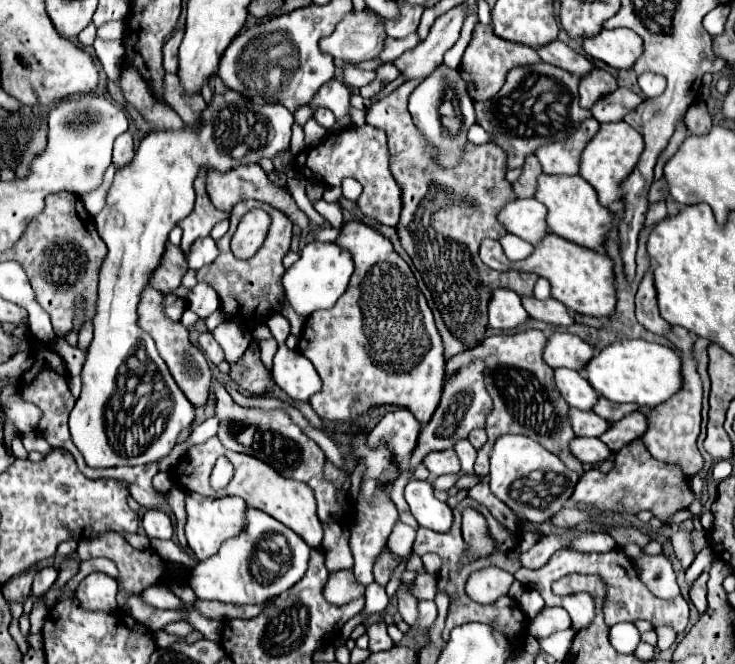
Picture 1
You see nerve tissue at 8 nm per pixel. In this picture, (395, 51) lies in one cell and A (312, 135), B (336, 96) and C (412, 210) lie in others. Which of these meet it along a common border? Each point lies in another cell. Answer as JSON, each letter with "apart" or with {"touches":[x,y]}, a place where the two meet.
{"A":"apart","B":"apart","C":"apart"}

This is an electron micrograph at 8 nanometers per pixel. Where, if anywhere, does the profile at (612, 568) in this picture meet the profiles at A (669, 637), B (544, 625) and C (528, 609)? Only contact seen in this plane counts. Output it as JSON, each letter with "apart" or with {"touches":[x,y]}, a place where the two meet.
{"A":{"touches":[667,625]},"B":{"touches":[560,607]},"C":{"touches":[538,593]}}

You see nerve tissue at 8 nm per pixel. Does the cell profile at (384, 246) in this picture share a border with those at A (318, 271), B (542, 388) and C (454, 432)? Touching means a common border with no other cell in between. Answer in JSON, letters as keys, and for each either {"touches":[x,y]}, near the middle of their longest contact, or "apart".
{"A":{"touches":[348,282]},"B":{"touches":[444,370]},"C":{"touches":[437,405]}}

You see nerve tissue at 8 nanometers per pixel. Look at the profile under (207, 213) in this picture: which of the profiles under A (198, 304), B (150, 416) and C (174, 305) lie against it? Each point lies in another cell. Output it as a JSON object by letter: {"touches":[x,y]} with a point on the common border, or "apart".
{"A":"apart","B":{"touches":[195,197]},"C":"apart"}

